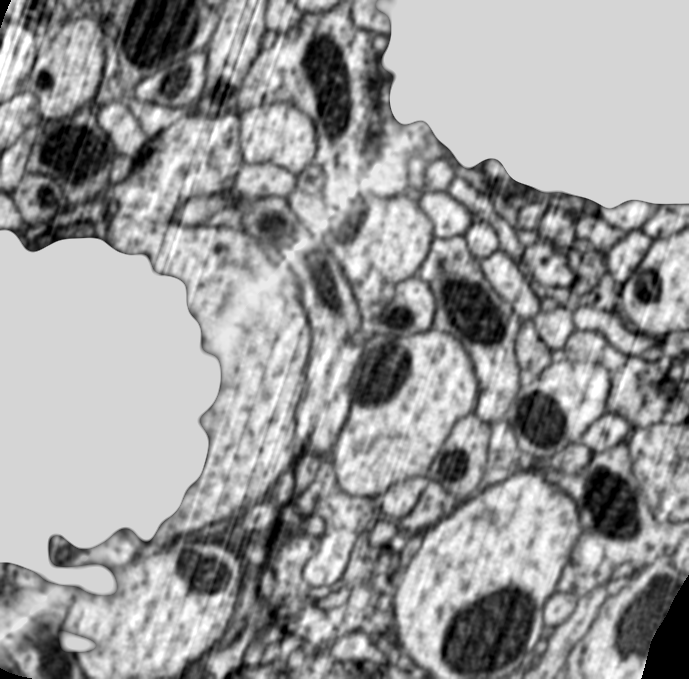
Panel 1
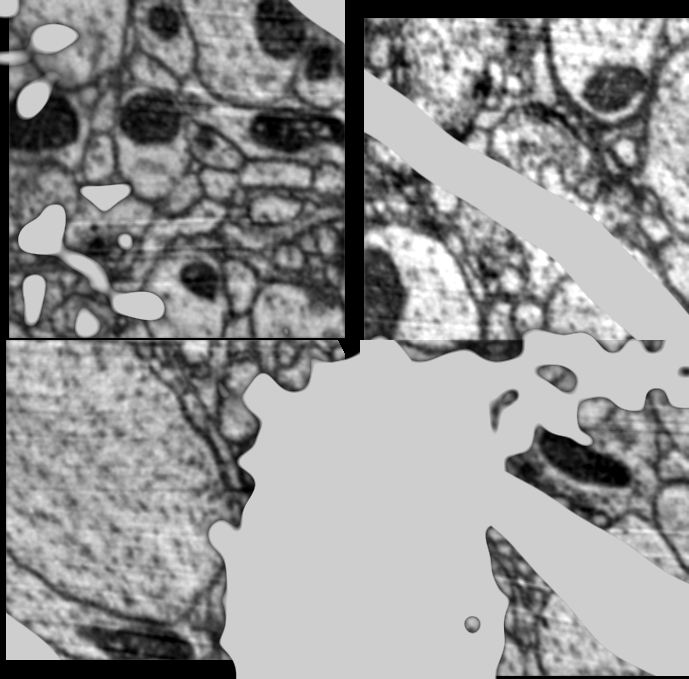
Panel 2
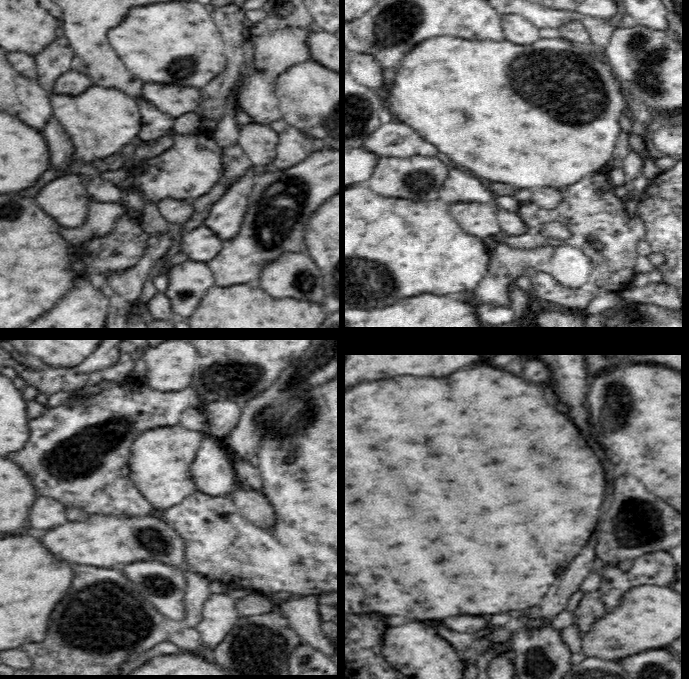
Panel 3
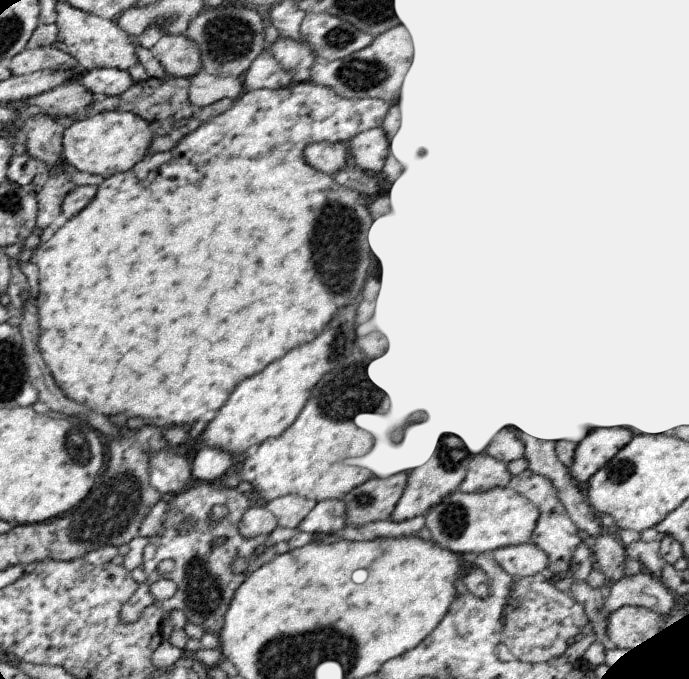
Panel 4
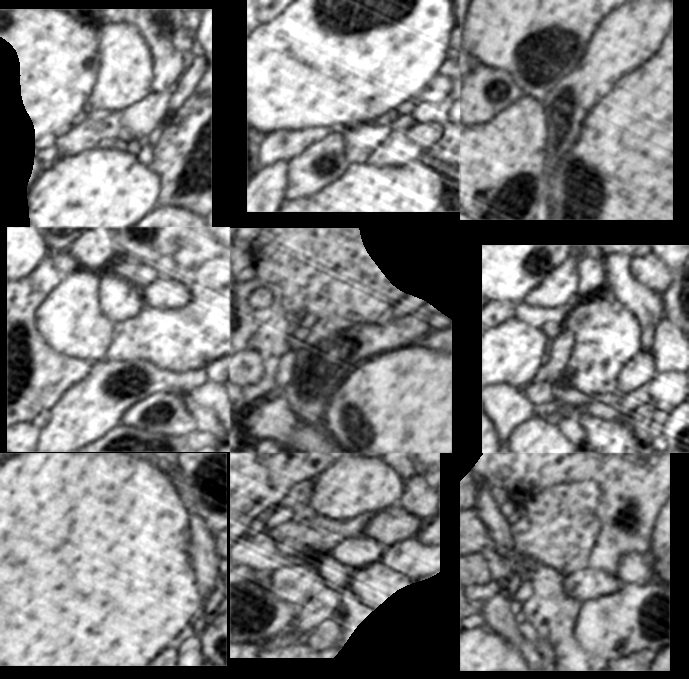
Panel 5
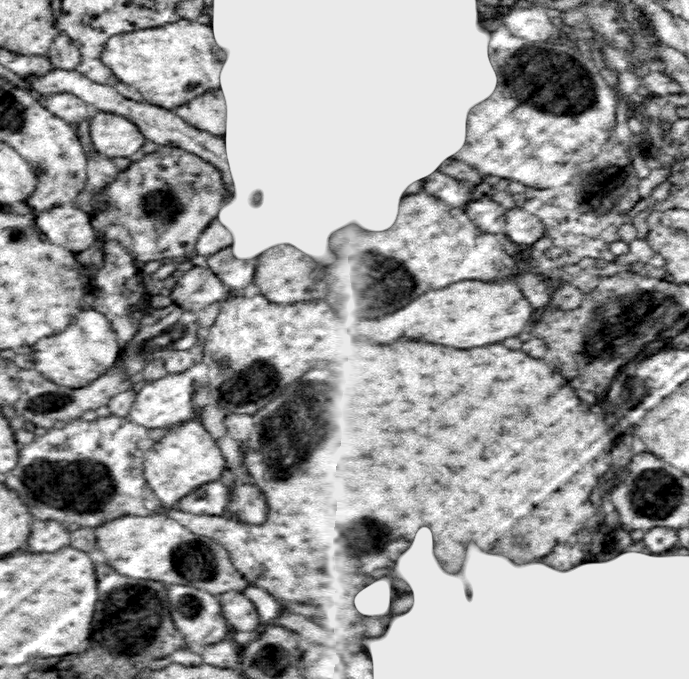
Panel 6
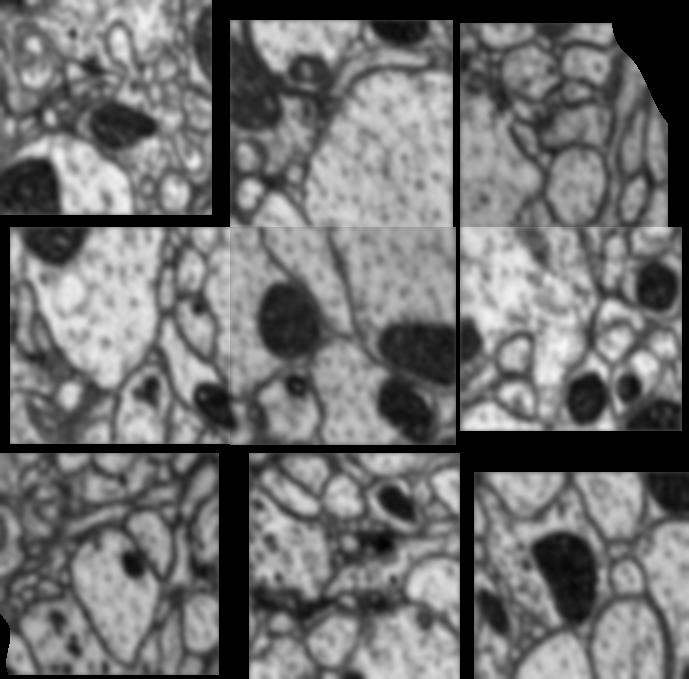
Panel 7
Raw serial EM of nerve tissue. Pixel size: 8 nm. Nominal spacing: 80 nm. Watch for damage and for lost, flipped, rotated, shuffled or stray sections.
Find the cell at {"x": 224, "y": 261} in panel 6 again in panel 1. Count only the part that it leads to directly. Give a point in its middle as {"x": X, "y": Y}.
{"x": 502, "y": 272}

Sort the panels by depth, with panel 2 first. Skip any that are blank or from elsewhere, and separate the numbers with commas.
2, 1, 3, 5, 4, 7, 6

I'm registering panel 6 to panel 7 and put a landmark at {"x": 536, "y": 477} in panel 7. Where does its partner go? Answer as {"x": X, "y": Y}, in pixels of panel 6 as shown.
{"x": 174, "y": 482}

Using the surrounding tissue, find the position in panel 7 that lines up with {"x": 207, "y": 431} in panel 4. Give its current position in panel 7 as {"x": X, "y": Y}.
{"x": 286, "y": 202}

